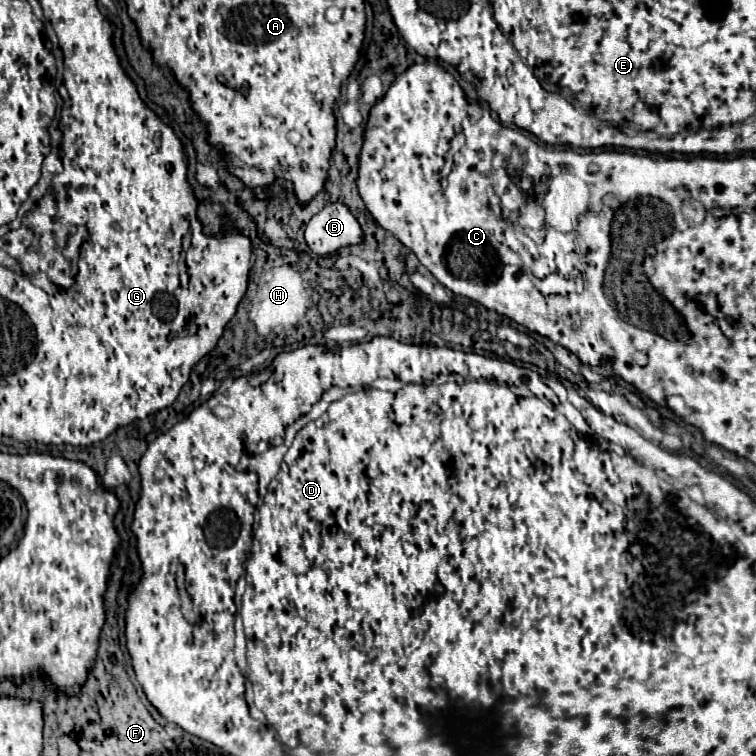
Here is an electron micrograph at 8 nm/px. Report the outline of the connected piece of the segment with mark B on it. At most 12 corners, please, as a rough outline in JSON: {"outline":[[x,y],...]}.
{"outline":[[326,204],[306,226],[308,248],[332,256],[362,242],[348,206]]}

